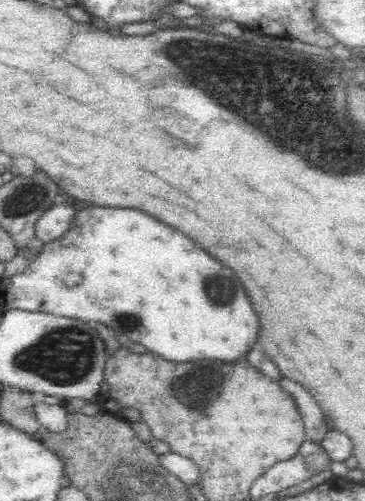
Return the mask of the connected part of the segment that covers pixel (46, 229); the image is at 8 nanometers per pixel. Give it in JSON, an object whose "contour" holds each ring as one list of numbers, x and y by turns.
{"contour":[[62,203,56,204,48,210,36,224,37,239,49,244,51,241,70,233,75,226,77,211,72,207,66,207]]}

